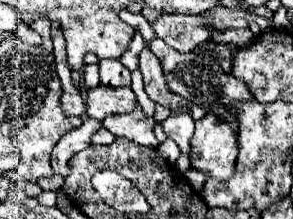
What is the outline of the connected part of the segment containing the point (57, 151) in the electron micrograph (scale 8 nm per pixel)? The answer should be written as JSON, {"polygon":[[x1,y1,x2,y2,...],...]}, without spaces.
{"polygon":[[85,119,81,127,75,127,75,129,67,131,67,133,63,135,63,139,59,139,59,143,57,143,57,147,53,149,53,155,51,155,53,171,55,171,57,175,63,175,63,177,69,175,69,167,67,167,69,159,71,159,75,153,79,153,85,145,91,143,91,135,93,135,99,127,101,127,99,121,89,121,89,119]]}

